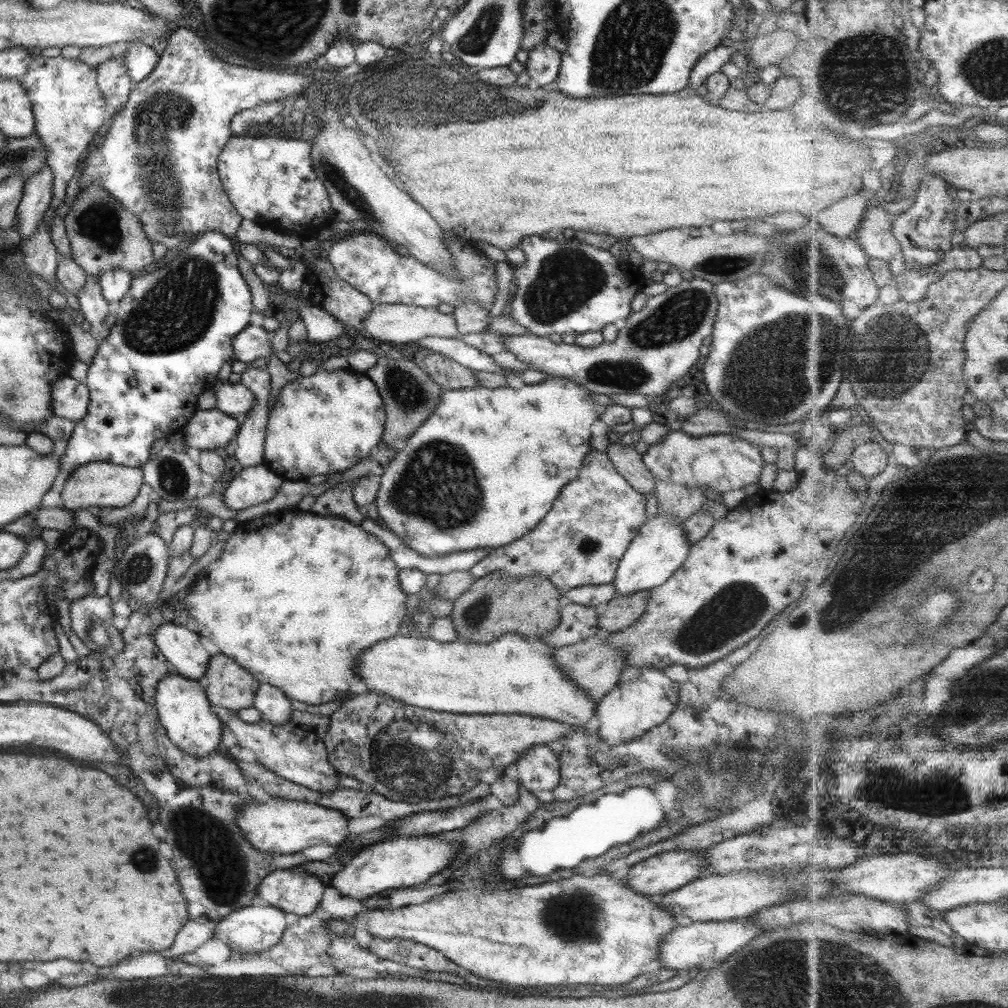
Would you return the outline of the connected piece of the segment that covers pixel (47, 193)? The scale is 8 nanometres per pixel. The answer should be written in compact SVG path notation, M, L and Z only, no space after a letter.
M47 164L35 170L35 173L24 182L23 192L19 199L17 215L17 232L20 240L29 238L38 229L39 221L47 218L51 198L51 169Z

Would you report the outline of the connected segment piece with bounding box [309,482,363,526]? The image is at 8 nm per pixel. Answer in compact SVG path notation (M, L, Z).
M349 482L327 488L315 497L309 512L313 515L340 518L357 526L363 520L363 516L357 511L356 504L353 504L351 492L352 486Z

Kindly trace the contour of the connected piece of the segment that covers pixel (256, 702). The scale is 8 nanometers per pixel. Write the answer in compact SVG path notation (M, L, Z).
M259 683L255 692L252 707L257 710L260 720L279 726L289 721L292 708L290 700L279 688L267 683Z

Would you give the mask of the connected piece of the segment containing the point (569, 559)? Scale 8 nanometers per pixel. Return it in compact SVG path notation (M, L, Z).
M591 448L581 463L578 475L559 491L551 508L535 528L511 544L489 549L485 556L468 571L475 579L497 570L507 572L513 578L519 579L540 574L555 586L563 597L570 588L610 583L619 559L632 538L635 538L636 530L645 521L643 495L627 484L627 481L615 470L606 453Z

